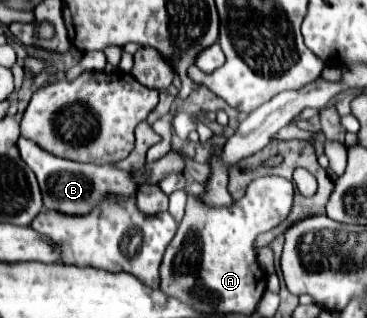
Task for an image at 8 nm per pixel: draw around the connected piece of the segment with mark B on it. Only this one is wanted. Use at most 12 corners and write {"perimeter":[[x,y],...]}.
{"perimeter":[[18,137],[46,209],[84,215],[106,193],[132,197],[128,171],[50,155]]}

